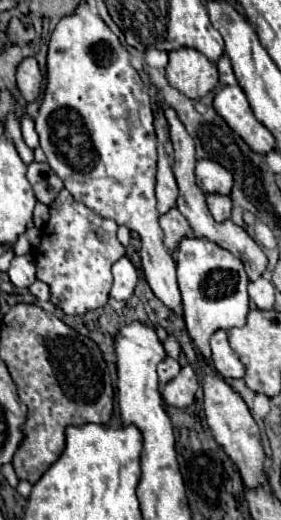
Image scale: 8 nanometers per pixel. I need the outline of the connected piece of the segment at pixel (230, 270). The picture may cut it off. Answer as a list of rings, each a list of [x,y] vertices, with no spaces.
[[[185,236],[179,246],[171,252],[177,264],[179,290],[183,298],[187,332],[205,360],[211,360],[209,338],[215,330],[229,330],[233,326],[243,326],[249,312],[247,284],[249,278],[243,270],[243,264],[227,250],[219,248],[211,240],[201,240],[197,236]]]

